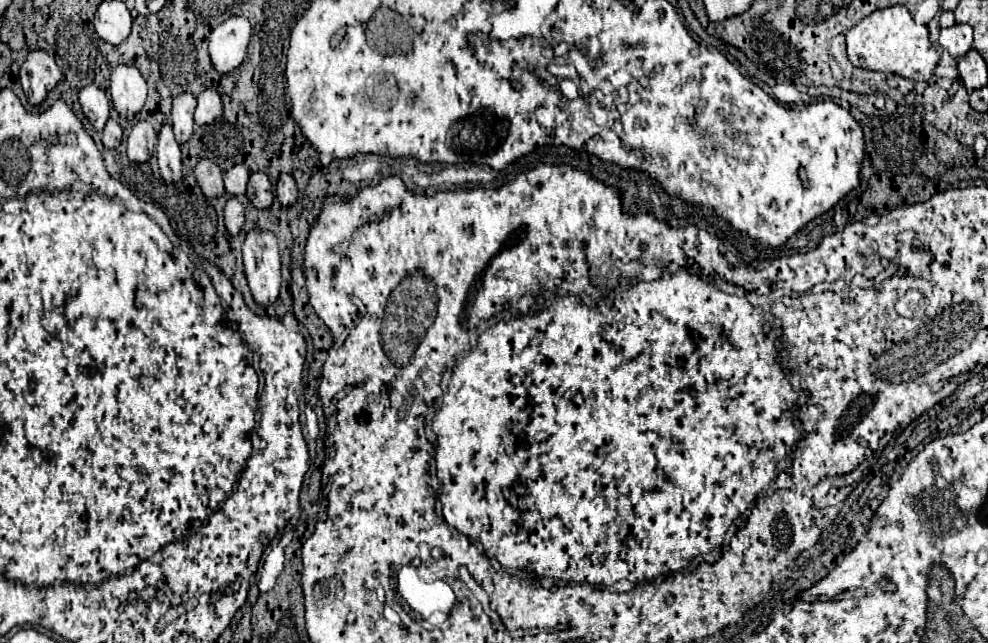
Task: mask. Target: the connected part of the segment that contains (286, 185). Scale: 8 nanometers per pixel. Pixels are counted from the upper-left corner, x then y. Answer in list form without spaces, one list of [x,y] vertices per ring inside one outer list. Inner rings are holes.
[[[280,173],[280,179],[276,183],[276,197],[282,205],[294,205],[298,197],[298,189],[294,183],[294,177],[290,173]]]

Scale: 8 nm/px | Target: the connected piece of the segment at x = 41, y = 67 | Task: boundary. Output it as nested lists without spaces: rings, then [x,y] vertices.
[[[32,51],[20,67],[20,83],[32,105],[44,101],[44,97],[56,87],[62,73],[54,59],[46,51]]]

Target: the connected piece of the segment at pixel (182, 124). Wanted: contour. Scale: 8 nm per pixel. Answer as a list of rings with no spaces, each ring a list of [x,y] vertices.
[[[182,93],[174,97],[172,105],[172,129],[176,135],[178,143],[186,143],[194,131],[194,107],[196,107],[196,97],[190,93]]]

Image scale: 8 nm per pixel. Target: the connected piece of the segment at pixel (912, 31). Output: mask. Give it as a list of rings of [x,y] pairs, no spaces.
[[[904,5],[874,11],[846,33],[848,59],[852,65],[882,73],[894,73],[914,81],[928,81],[940,61],[940,53],[928,39],[928,27],[916,25]]]

